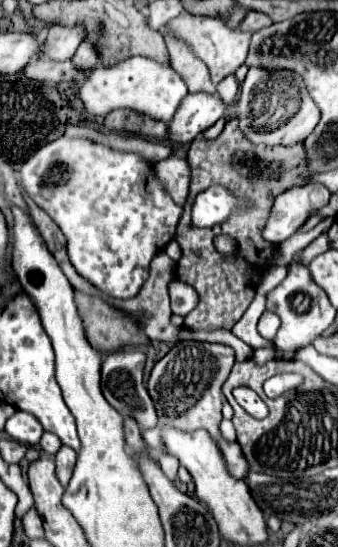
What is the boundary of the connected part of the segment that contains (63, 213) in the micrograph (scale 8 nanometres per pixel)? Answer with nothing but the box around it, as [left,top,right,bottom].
[20,137,182,299]

